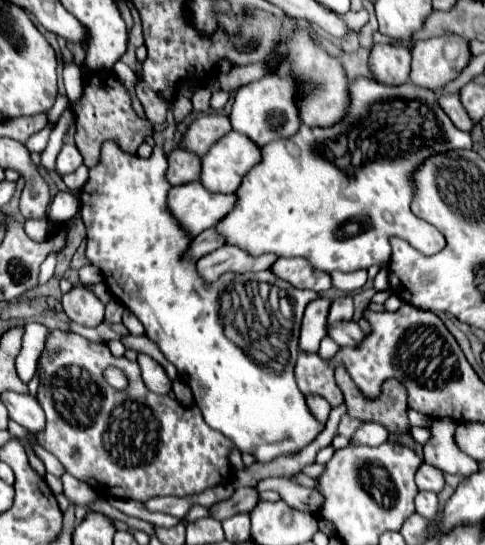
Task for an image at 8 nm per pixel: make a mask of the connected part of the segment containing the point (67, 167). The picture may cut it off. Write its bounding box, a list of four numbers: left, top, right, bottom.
[56,144,82,174]

